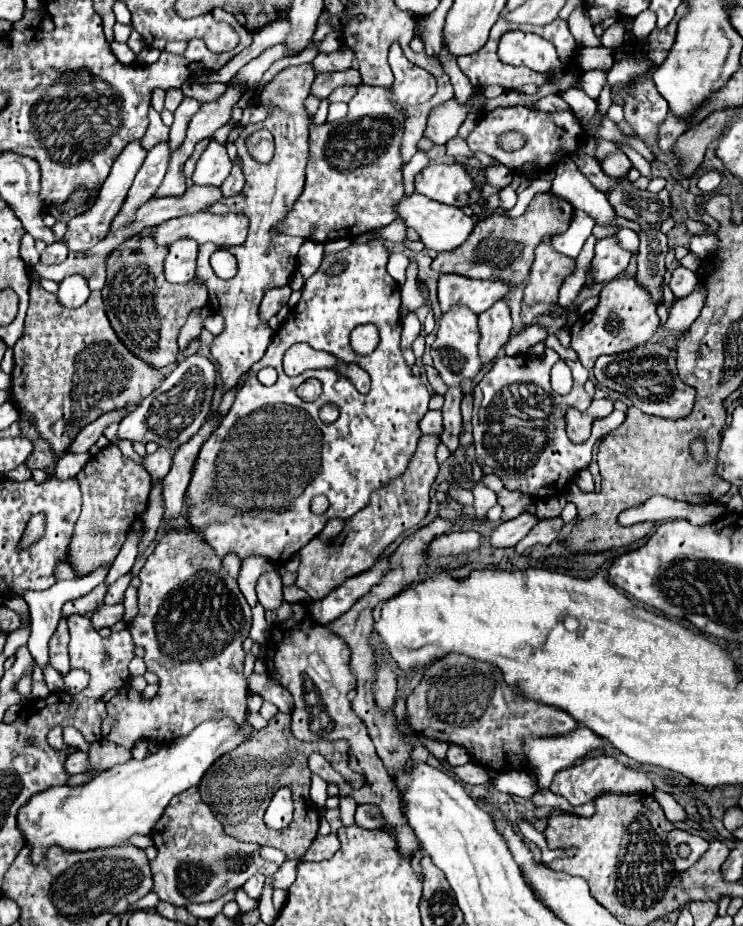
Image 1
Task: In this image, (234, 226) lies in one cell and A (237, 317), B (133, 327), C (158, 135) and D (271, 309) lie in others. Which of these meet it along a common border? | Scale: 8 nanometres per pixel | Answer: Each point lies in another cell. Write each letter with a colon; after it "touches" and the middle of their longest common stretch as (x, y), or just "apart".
A: touches (247, 231)
B: touches (155, 241)
C: apart
D: apart

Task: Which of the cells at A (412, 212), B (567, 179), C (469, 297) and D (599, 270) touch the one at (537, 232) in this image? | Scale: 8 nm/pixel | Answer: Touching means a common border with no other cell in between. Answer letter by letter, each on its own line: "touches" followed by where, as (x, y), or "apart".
A: touches (459, 246)
B: touches (563, 199)
C: touches (478, 278)
D: apart

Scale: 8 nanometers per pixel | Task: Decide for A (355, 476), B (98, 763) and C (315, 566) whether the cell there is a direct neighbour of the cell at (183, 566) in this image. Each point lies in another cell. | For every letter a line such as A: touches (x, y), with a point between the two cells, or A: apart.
A: touches (206, 542)
B: touches (114, 742)
C: apart

